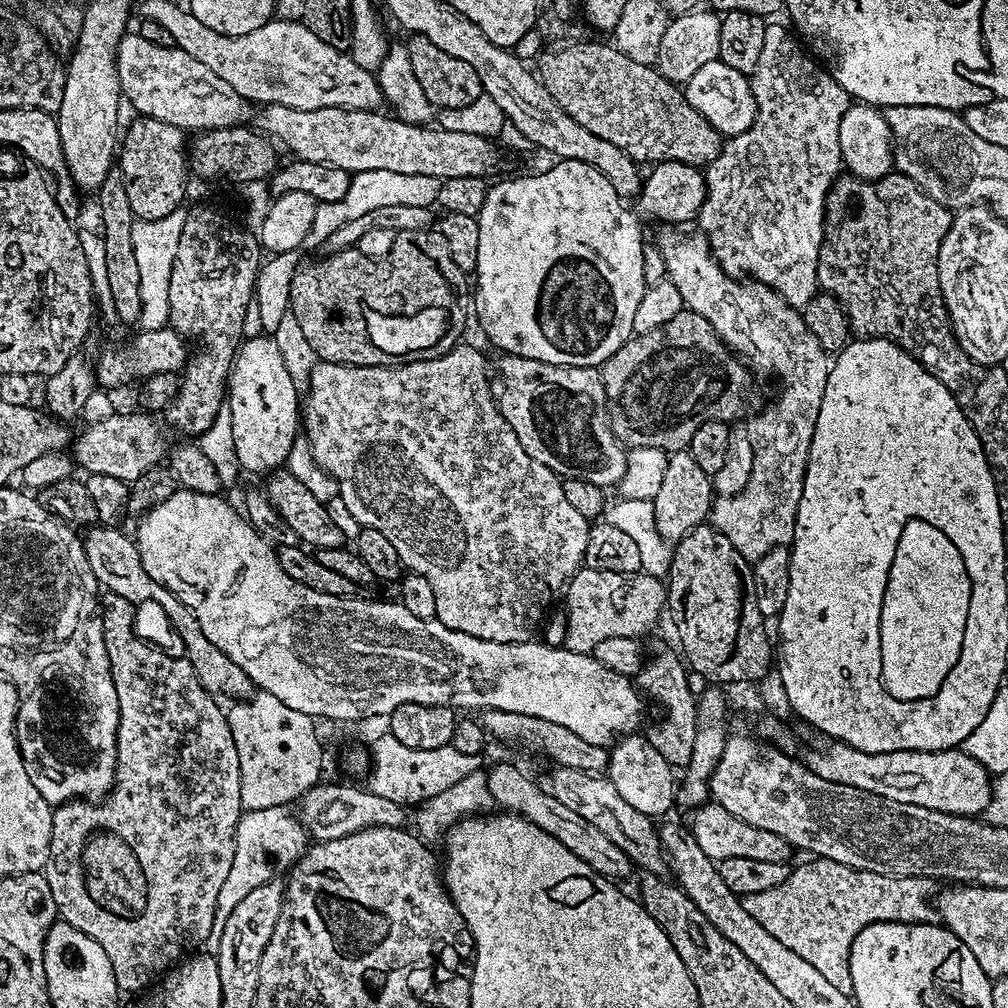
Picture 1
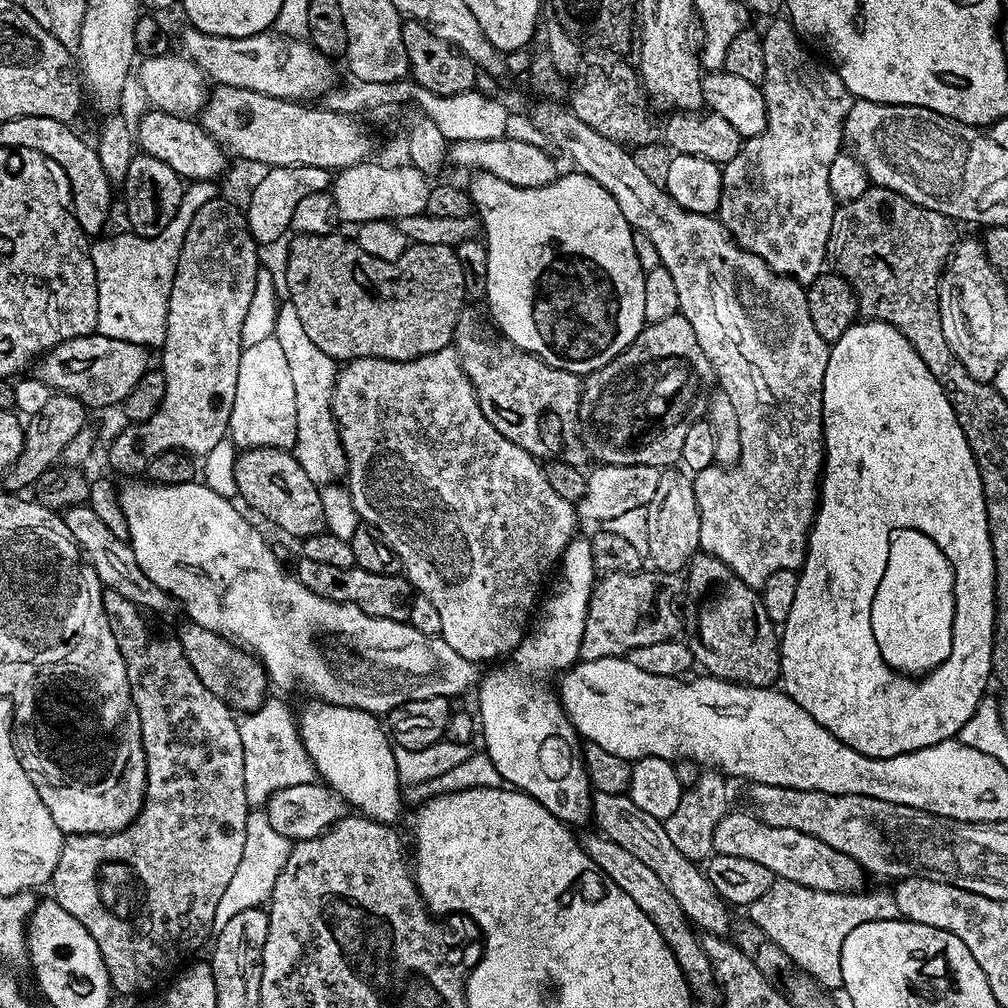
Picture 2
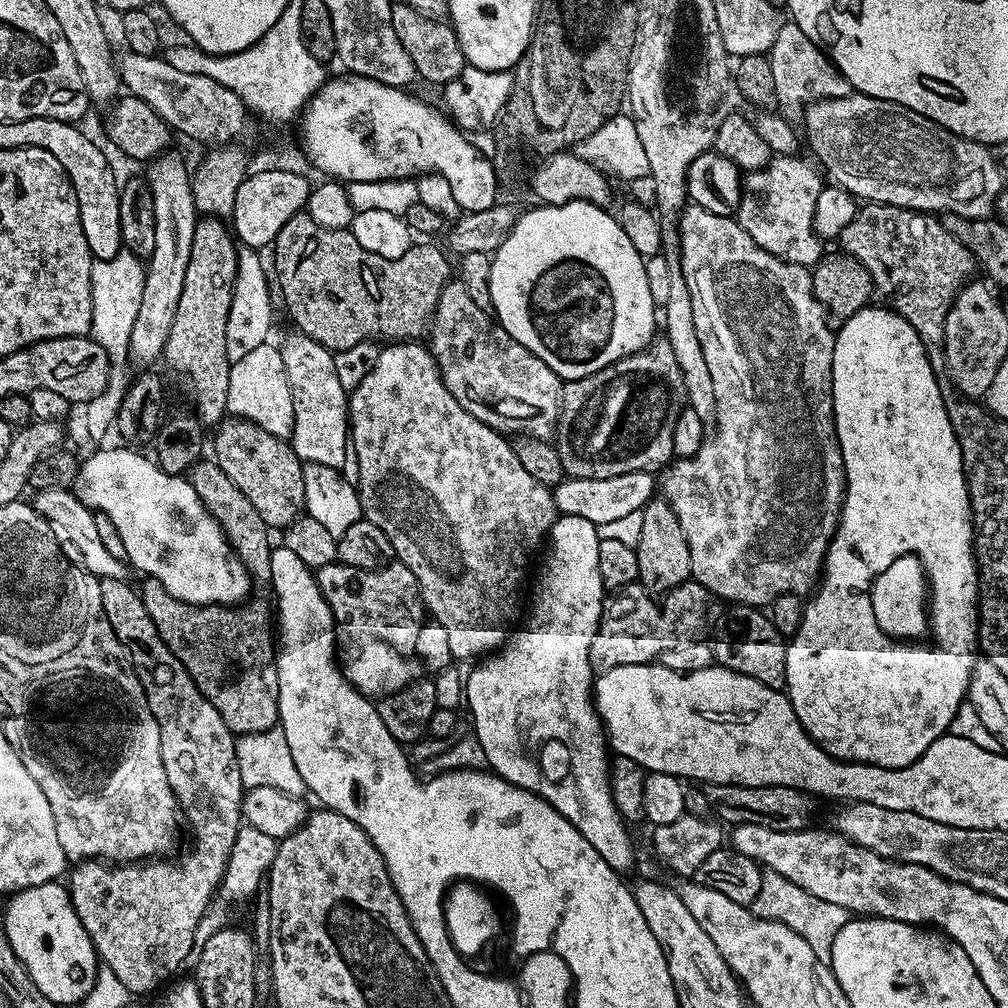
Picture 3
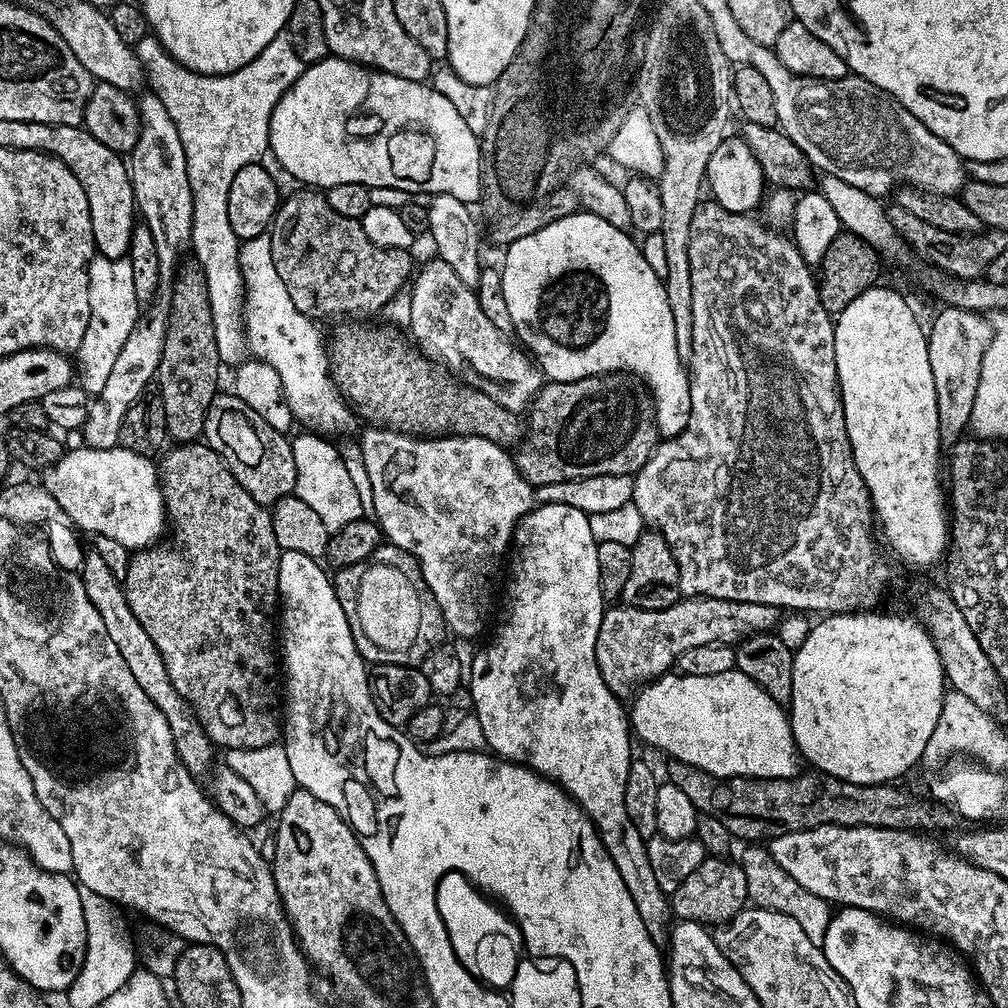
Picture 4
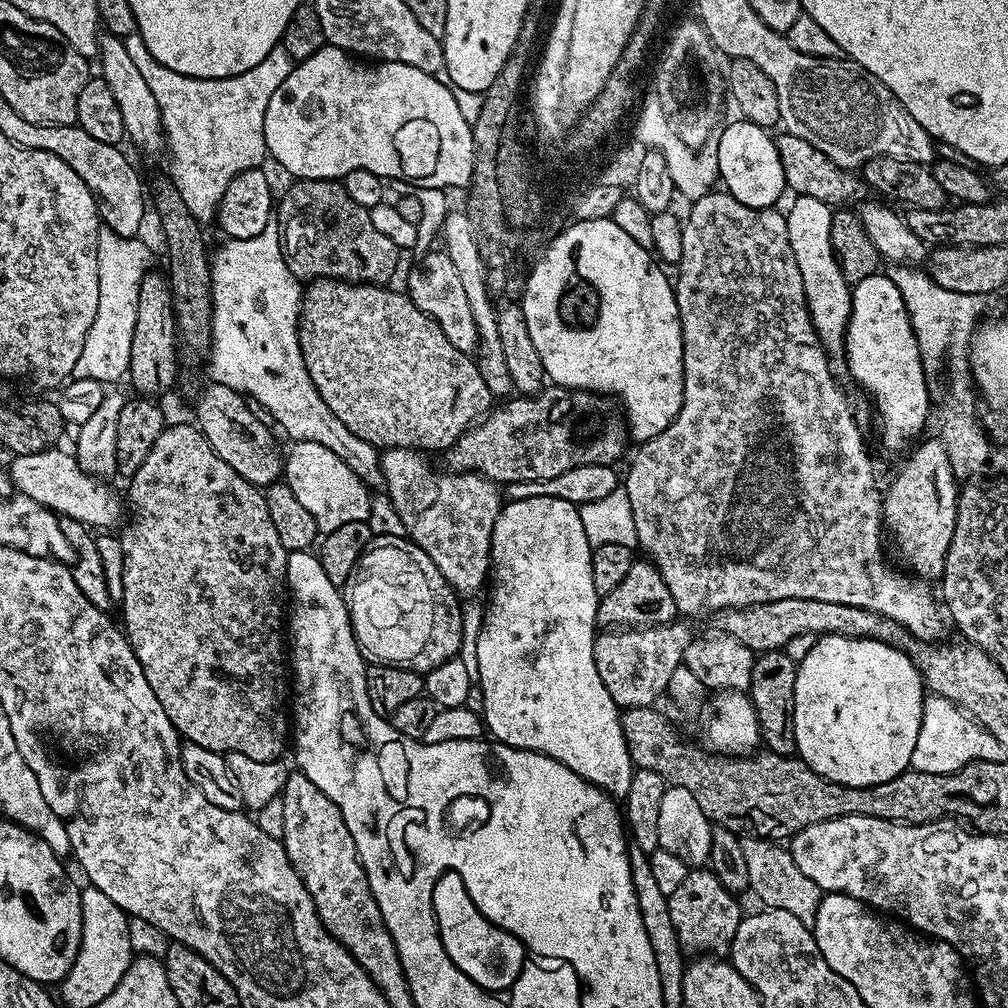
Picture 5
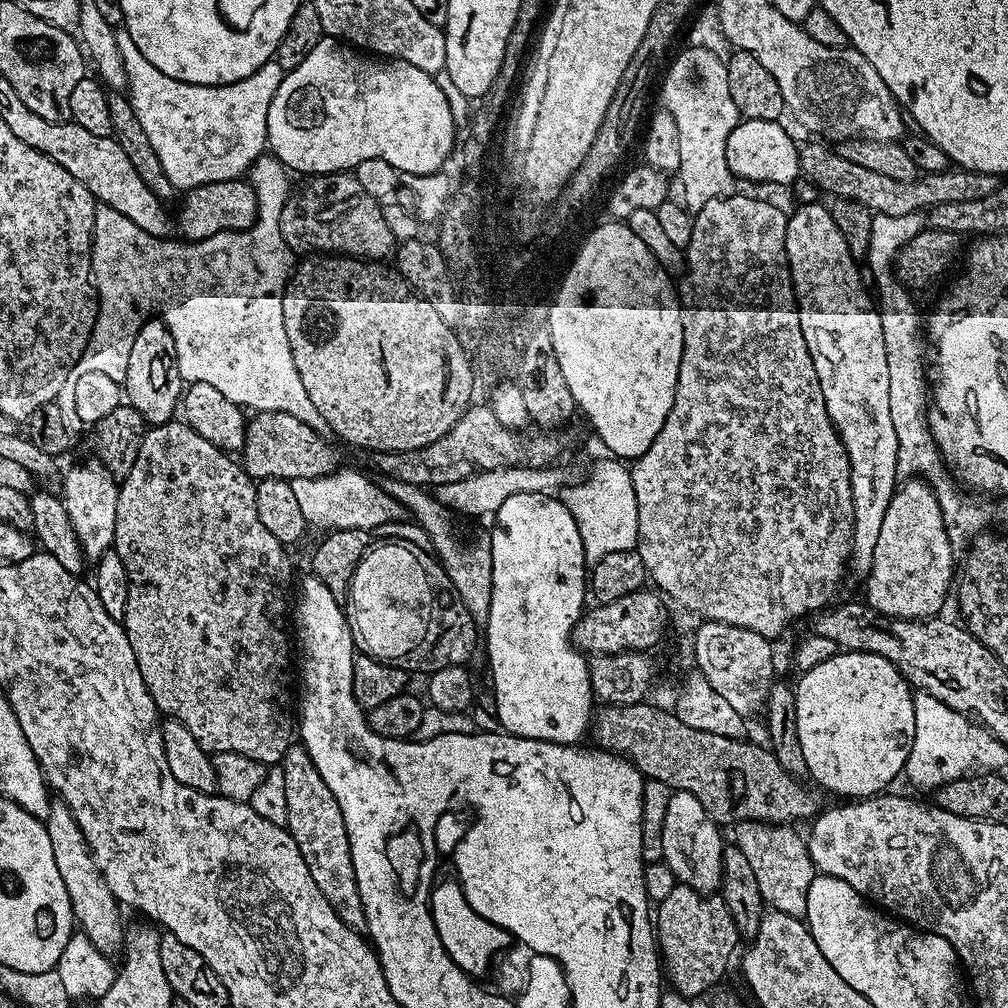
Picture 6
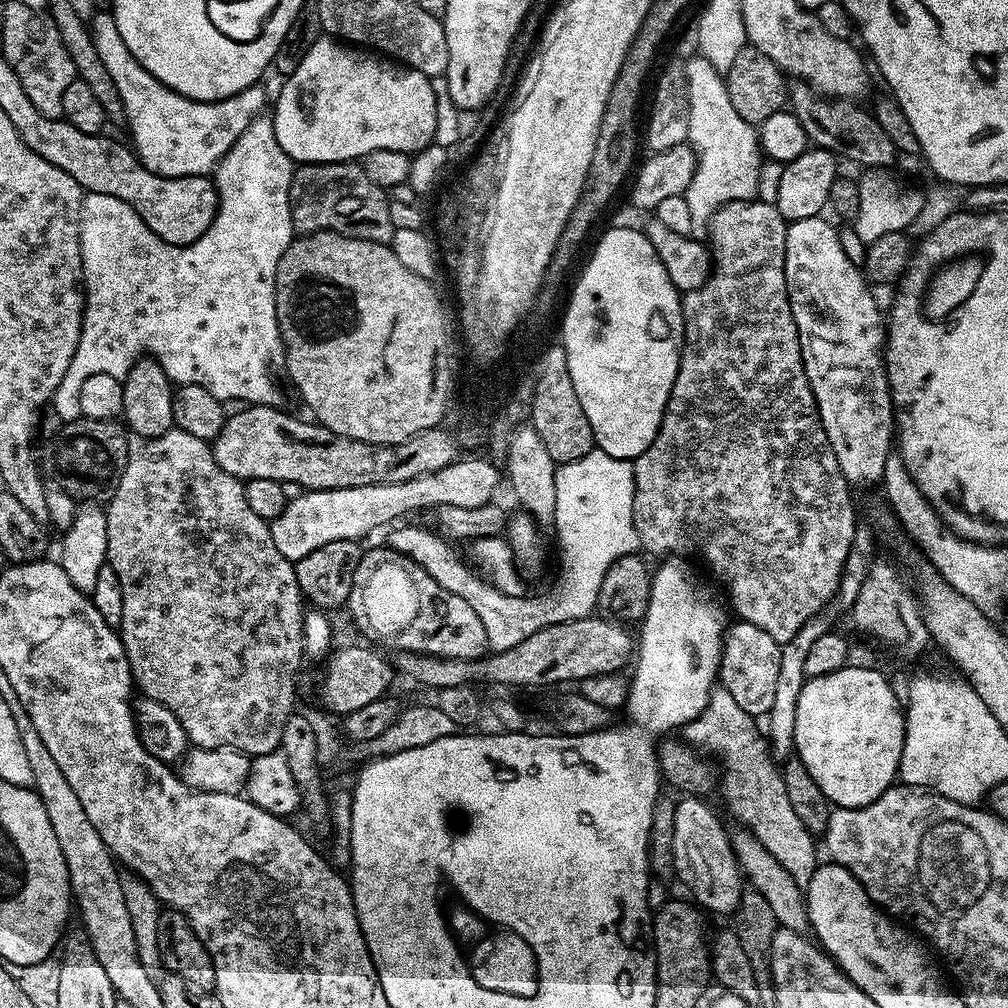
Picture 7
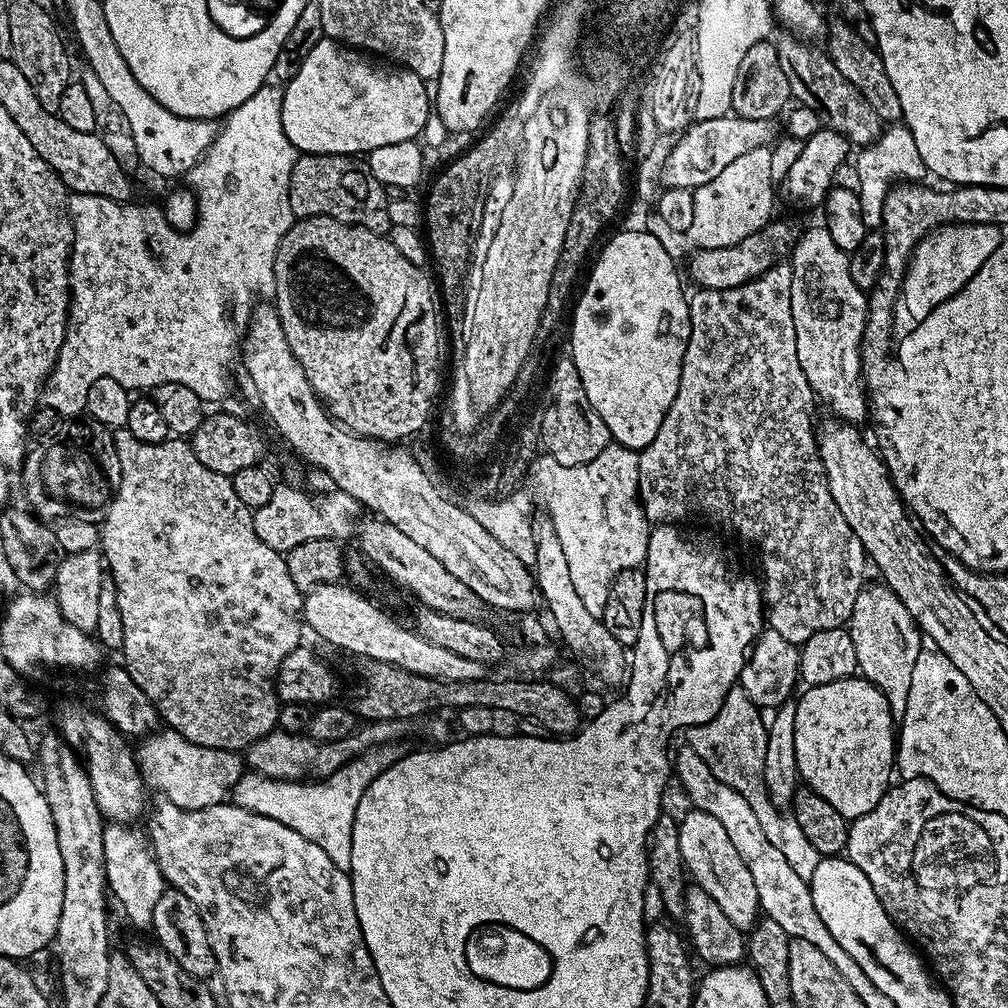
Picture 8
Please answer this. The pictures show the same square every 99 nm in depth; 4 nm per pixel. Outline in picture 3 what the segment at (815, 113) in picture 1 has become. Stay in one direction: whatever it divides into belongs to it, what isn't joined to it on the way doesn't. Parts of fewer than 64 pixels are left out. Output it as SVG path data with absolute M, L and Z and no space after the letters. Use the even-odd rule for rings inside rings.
M791 22L781 23L774 46L766 53L770 71L774 74L776 99L788 108L803 109L816 100L833 100L850 95L854 90L843 74L836 69L828 53L820 45L810 42L806 34ZM773 155L766 167L747 173L740 185L740 205L734 218L762 250L788 264L815 266L826 252L814 227L814 206L822 187L822 172L811 159L803 160L801 156Z

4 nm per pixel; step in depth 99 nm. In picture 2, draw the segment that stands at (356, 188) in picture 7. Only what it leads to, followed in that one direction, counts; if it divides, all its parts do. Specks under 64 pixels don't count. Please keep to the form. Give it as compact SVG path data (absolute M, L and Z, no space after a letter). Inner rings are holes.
M332 232L326 234L296 234L293 235L292 245L288 248L288 261L284 264L284 280L288 283L287 299L298 309L298 318L302 318L302 327L306 334L318 346L318 350L326 350L333 360L347 362L358 358L382 358L383 360L413 360L426 354L434 354L438 350L452 344L454 326L458 314L466 307L466 293L462 282L462 266L458 266L456 249L450 245L422 245L413 243L396 260L374 258L362 250L355 239L336 236Z

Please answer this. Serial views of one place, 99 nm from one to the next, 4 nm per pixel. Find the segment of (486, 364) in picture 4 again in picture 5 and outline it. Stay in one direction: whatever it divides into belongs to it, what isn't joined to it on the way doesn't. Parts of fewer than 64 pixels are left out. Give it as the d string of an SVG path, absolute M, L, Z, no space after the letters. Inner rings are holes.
M443 250L428 252L412 268L408 276L406 294L429 318L436 321L436 325L446 334L446 338L459 352L472 354L477 351L480 339L478 330L474 326L474 314L470 314L470 305L462 281L458 279L458 270L454 262Z

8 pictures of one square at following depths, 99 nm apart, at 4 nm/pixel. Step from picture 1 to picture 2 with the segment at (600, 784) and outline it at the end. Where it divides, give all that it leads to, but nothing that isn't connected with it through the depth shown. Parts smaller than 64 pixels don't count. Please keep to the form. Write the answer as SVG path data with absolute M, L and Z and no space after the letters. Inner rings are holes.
M596 792L592 798L592 816L594 817L595 827L599 829L603 835L610 837L614 842L618 842L618 846L622 846L622 850L630 850L630 854L634 854L634 858L638 858L645 866L650 866L650 870L654 870L654 874L658 874L658 879L666 886L666 890L670 890L670 894L674 894L678 906L682 906L682 910L687 914L689 921L697 929L702 928L703 933L713 936L727 937L730 932L730 924L728 928L728 911L729 905L714 890L714 886L708 881L707 875L702 871L701 865L695 860L686 858L686 854L674 847L674 842L670 842L670 834L666 834L664 829L664 821L654 818L654 814L646 814L646 810L634 806L634 802L627 794L619 796L618 794L602 794Z

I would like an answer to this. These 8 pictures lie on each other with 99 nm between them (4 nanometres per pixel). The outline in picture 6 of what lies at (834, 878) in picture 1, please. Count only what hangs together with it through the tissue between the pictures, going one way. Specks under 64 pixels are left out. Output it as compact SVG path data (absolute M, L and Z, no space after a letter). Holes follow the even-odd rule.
M742 820L735 825L734 844L746 854L765 905L771 911L799 916L806 914L806 894L810 882L818 874L808 853L808 842L786 824L769 824L762 820Z

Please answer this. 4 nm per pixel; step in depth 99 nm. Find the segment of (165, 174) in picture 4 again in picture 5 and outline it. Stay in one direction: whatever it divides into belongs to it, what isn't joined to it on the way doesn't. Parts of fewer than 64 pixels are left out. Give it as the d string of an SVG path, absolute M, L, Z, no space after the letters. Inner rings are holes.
M101 35L98 40L99 75L110 86L114 93L114 102L118 102L118 111L122 114L122 126L127 143L132 143L140 152L152 156L155 152L163 153L166 148L162 116L158 110L158 102L150 86L142 79L138 65L130 58L123 39L118 36Z

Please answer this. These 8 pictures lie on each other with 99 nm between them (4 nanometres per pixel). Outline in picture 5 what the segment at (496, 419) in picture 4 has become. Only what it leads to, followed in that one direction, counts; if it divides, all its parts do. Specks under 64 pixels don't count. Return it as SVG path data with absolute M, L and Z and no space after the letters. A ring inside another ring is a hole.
M321 278L313 280L303 289L300 306L300 349L302 358L306 362L306 370L318 390L322 394L322 402L330 406L330 410L353 434L358 434L366 442L370 442L377 450L385 448L415 448L425 454L443 453L452 447L459 436L468 431L473 424L484 419L494 408L494 397L490 386L482 382L482 374L478 370L475 359L471 355L459 352L454 345L442 334L436 321L428 317L425 312L414 306L403 291L395 292L392 286L379 284L349 284L346 280L329 280Z

